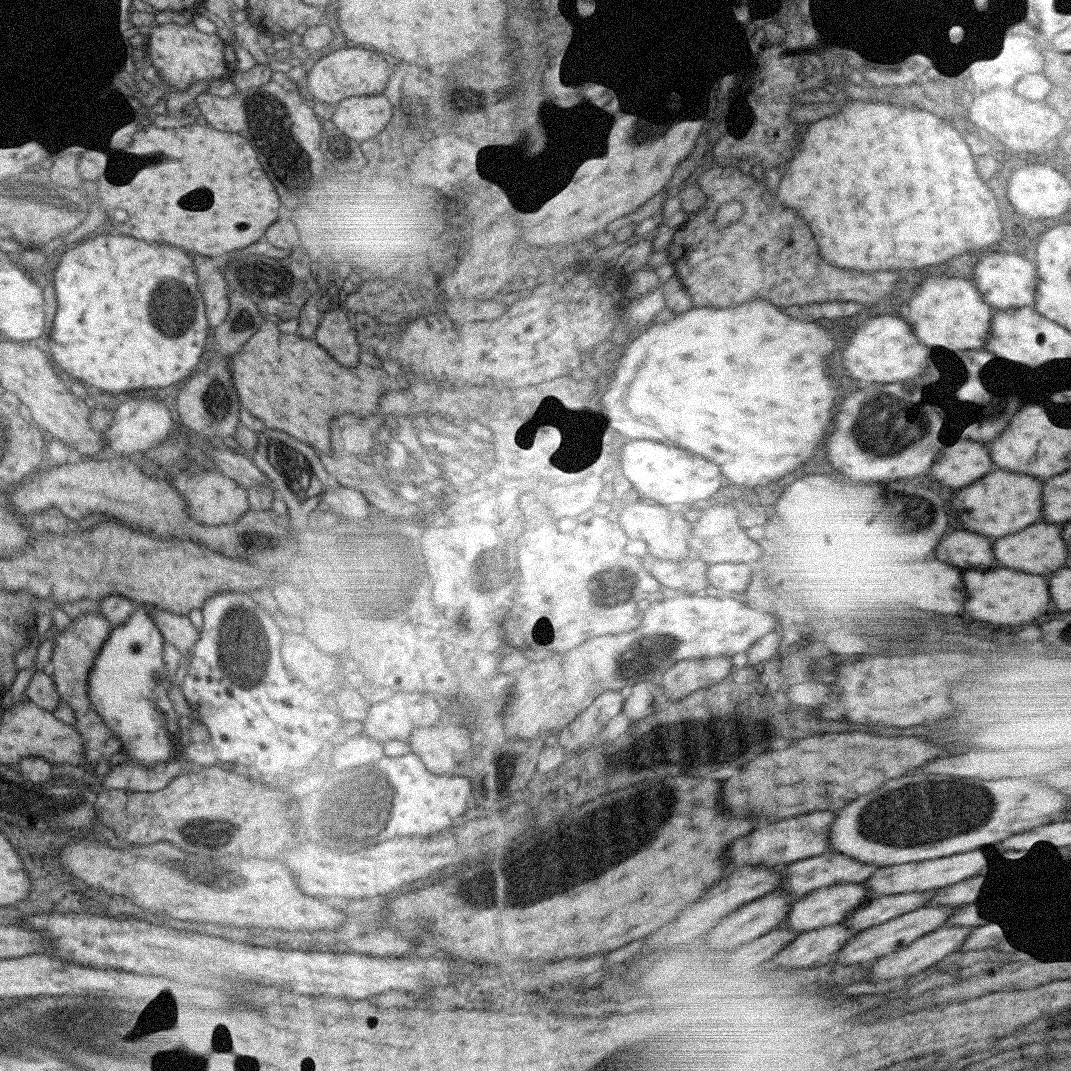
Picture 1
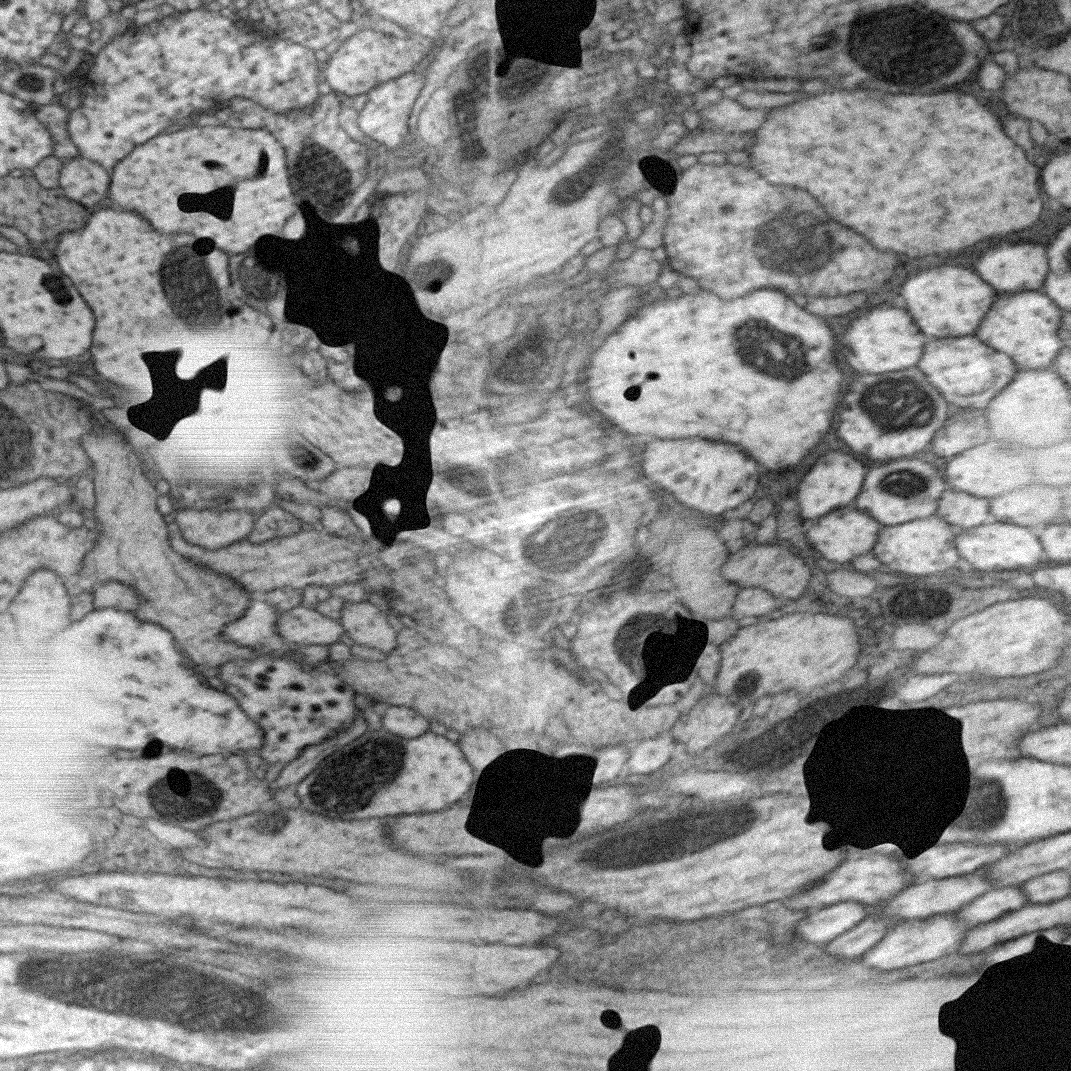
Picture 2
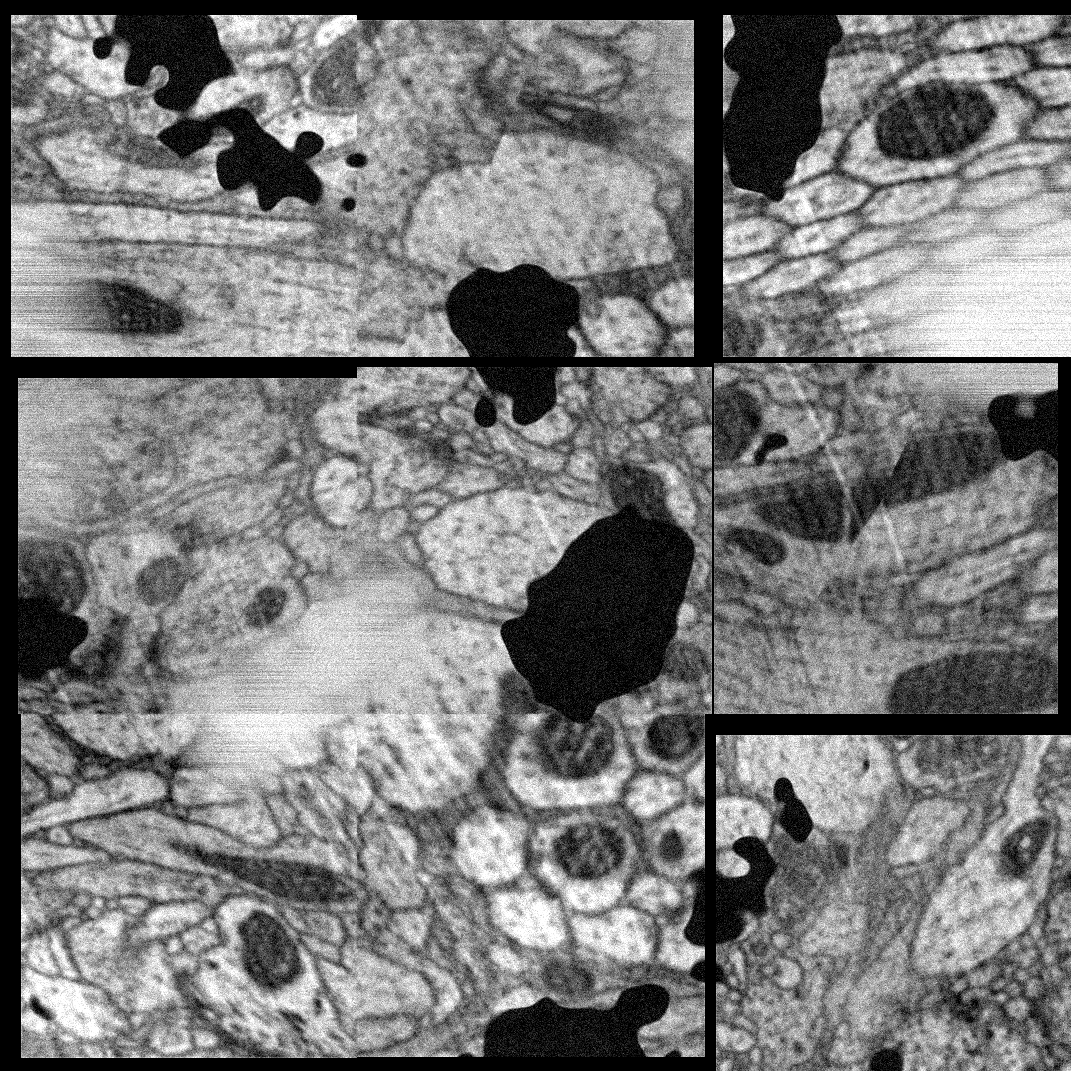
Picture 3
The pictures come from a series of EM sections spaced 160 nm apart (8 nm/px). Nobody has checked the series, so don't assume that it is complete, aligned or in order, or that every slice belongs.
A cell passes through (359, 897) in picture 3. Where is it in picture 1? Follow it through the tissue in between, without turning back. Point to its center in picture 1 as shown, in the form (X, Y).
(688, 576)

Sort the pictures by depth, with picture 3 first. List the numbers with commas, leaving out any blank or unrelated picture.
3, 1, 2

